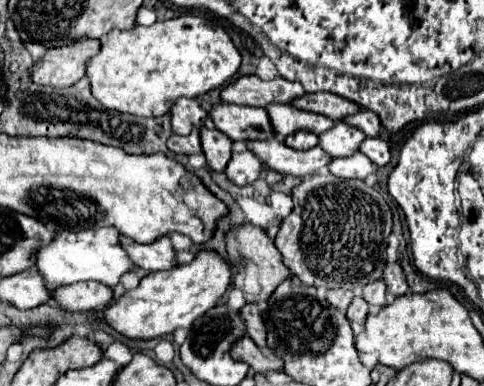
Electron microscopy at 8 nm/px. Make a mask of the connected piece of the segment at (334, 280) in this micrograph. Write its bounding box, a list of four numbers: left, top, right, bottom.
[275,172,409,312]

